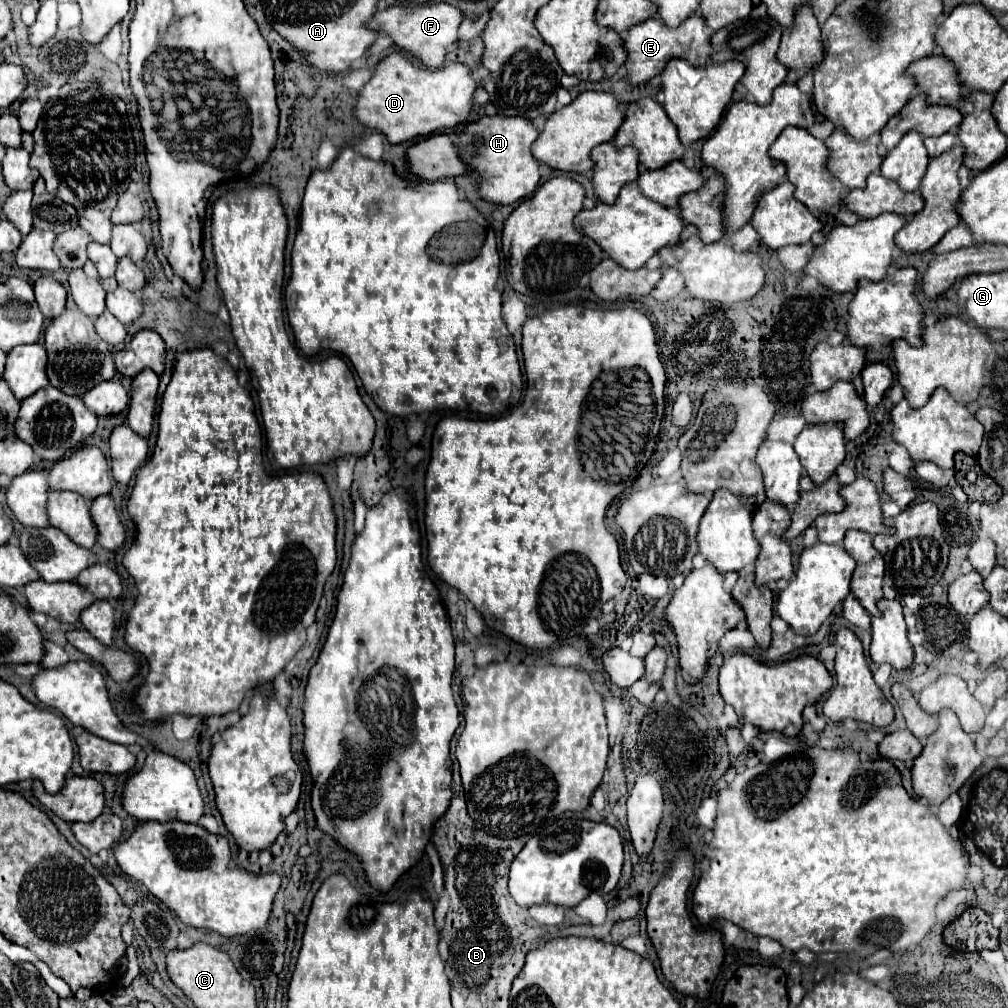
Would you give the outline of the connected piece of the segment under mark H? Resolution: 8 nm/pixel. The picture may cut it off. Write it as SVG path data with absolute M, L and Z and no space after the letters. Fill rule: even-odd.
M480 117L476 123L464 127L458 135L460 157L480 173L480 197L490 203L510 205L530 197L540 185L542 163L532 155L530 145L538 139L536 125L526 117Z

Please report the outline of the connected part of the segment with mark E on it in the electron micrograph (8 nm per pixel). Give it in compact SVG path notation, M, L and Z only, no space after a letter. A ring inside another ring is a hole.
M696 11L694 15L684 19L676 29L664 25L664 21L658 17L652 17L640 25L632 27L632 31L628 31L628 35L624 39L624 47L628 51L626 67L628 67L630 83L640 85L640 83L650 81L652 77L660 75L672 57L688 59L692 65L708 65L710 55L712 55L710 39L712 39L712 31L706 25L706 19L702 17L700 11Z

